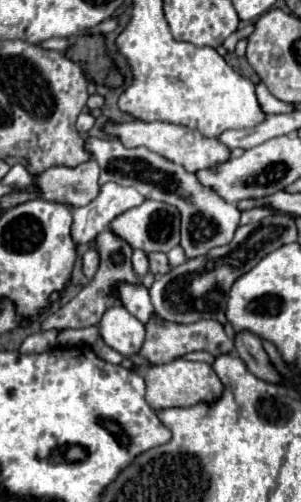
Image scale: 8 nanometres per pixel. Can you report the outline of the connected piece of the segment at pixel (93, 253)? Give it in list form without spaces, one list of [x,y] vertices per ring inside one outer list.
[[[91,248],[83,254],[83,274],[91,280],[97,272],[97,266],[99,266],[99,254],[95,248]]]

